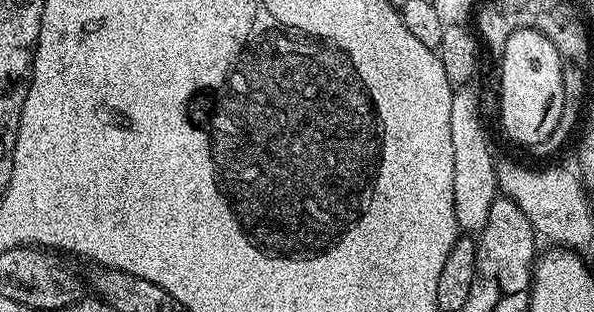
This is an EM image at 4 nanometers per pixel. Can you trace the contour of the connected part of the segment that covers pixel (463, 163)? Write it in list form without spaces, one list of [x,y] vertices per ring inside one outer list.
[[[465,90],[454,91],[451,98],[451,147],[455,153],[455,218],[457,219],[458,229],[465,234],[479,234],[483,230],[483,226],[487,226],[487,214],[491,214],[491,202],[495,202],[499,195],[497,184],[497,165],[498,163],[493,160],[493,152],[489,149],[489,140],[485,137],[485,132],[481,129],[481,118],[483,118],[483,111],[478,93],[461,92]]]

